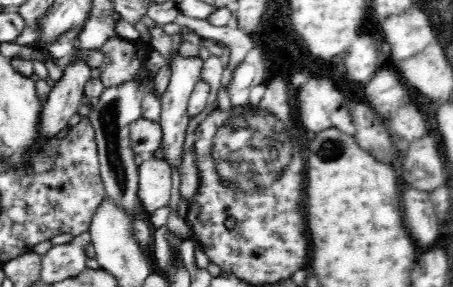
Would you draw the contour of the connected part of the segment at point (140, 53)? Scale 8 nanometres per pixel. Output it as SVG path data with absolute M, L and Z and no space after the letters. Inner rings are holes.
M115 34L100 48L106 53L100 67L100 79L106 88L144 77L142 67L148 60L148 44L140 43L138 39L132 39L130 43Z

